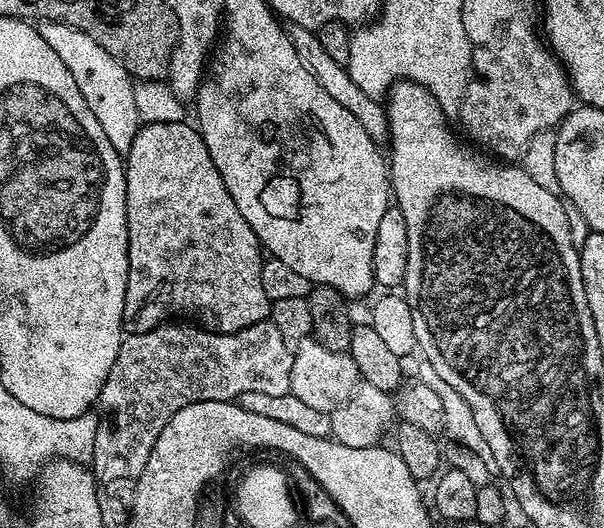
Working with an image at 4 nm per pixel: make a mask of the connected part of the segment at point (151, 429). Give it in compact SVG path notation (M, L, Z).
M169 321L149 331L125 334L120 339L118 357L114 357L110 373L106 373L98 400L100 424L98 434L94 437L94 453L90 464L92 474L100 481L139 479L146 469L146 461L150 461L150 449L154 449L158 433L162 433L170 417L174 417L174 413L186 405L202 401L236 401L242 393L271 393L274 397L289 394L292 353L293 348L282 337L282 333L278 333L278 325L270 321L225 335L199 325L185 325L180 321Z

